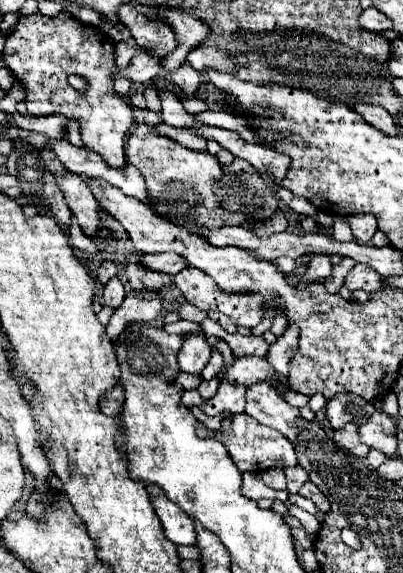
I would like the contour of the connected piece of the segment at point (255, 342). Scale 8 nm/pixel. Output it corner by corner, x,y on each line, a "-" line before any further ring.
226,335
226,343
230,345
234,355
258,355
258,357
266,357
268,351
268,343
264,341
264,337
244,337
244,335

